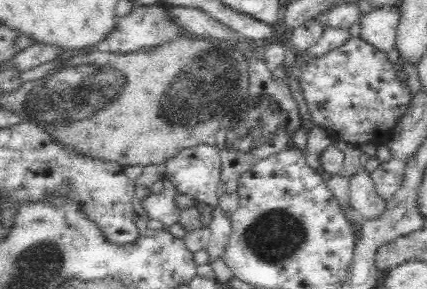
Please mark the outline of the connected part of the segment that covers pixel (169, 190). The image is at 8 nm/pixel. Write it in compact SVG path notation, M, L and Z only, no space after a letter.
M162 177L161 180L164 189L160 193L148 195L141 201L141 204L146 212L147 219L158 220L170 228L172 224L178 221L182 209L174 201L177 195L174 184L166 177Z

